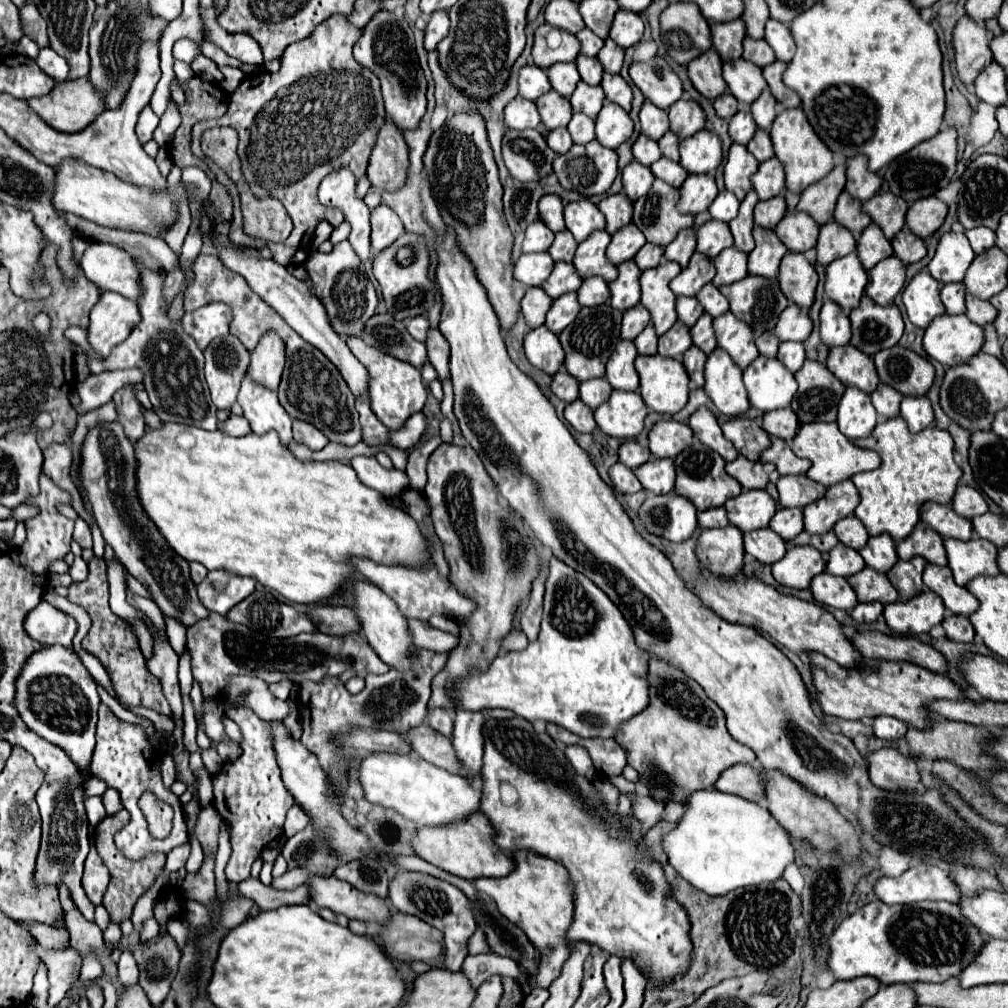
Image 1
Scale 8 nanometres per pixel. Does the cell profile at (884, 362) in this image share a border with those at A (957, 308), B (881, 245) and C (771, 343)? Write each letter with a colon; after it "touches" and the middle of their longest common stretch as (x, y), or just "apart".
A: apart
B: apart
C: apart

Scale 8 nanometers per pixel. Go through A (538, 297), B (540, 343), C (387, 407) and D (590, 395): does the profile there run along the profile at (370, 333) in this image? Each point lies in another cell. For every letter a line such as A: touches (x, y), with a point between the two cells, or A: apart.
A: apart
B: apart
C: touches (387, 353)
D: apart

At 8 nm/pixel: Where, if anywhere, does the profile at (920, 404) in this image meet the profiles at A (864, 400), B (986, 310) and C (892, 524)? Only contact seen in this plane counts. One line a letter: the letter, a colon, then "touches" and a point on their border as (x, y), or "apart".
A: apart
B: apart
C: touches (908, 427)

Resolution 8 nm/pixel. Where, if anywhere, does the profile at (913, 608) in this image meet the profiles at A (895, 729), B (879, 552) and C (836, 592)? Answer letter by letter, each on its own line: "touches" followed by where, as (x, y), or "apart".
A: apart
B: apart
C: apart

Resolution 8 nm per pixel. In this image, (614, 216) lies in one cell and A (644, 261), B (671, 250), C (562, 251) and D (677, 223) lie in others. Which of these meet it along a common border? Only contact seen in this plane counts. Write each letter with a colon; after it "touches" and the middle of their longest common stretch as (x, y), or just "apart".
A: apart
B: apart
C: apart
D: touches (632, 211)

